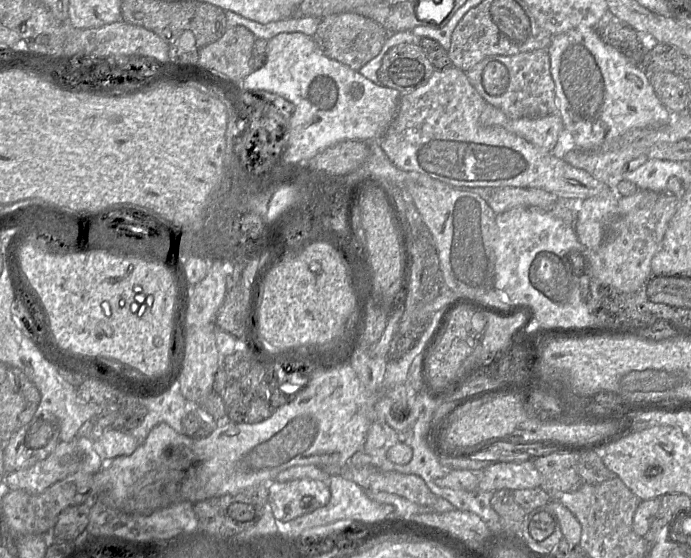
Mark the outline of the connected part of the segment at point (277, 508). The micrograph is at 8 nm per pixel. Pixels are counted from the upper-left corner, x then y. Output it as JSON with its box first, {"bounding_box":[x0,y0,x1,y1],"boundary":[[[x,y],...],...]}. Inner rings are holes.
{"bounding_box":[268,478,330,521],"boundary":[[[310,478],[269,483],[268,502],[274,517],[280,521],[291,521],[311,513],[325,506],[330,497],[329,485]]]}

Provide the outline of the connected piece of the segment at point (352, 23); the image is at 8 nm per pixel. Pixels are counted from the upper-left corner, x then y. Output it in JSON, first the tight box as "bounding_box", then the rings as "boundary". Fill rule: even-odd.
{"bounding_box":[314,12,389,71],"boundary":[[[344,12],[321,18],[314,39],[330,58],[359,71],[363,65],[379,54],[389,34],[373,19],[355,12]]]}

